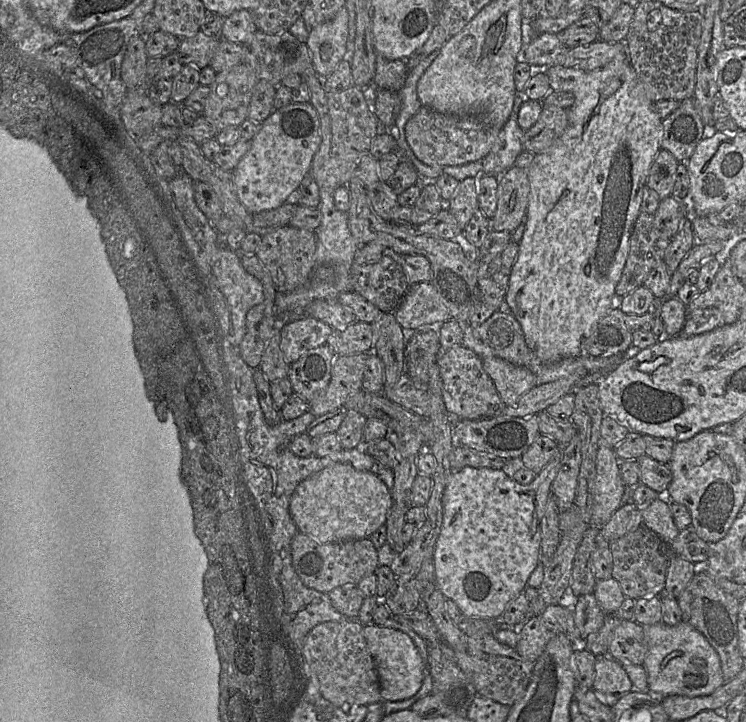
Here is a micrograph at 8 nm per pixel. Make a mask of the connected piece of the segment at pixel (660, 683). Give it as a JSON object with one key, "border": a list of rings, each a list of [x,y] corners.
{"border":[[[681,621],[674,626],[659,622],[643,627],[648,644],[643,662],[650,690],[648,693],[663,697],[669,695],[698,697],[710,695],[725,684],[718,653],[692,625]]]}

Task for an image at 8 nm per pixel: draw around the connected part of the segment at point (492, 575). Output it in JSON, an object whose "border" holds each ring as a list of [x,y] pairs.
{"border":[[[561,450],[554,456],[551,462],[528,485],[516,482],[502,468],[473,468],[464,467],[452,474],[444,492],[443,523],[440,534],[435,544],[433,563],[435,567],[436,587],[444,594],[445,599],[452,599],[460,610],[467,616],[480,618],[499,618],[506,607],[515,600],[528,586],[528,579],[540,562],[541,554],[541,523],[544,517],[547,502],[552,493],[552,484],[557,476],[562,459]]]}

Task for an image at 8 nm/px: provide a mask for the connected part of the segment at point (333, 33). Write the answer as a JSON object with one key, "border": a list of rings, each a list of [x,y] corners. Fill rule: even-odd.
{"border":[[[342,7],[329,21],[309,31],[307,46],[314,69],[319,77],[326,78],[343,60],[348,37],[348,12]]]}

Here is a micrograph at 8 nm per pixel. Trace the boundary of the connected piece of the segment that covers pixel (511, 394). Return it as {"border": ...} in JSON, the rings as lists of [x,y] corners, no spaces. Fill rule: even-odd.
{"border":[[[497,357],[485,358],[482,363],[506,406],[515,404],[522,395],[537,385],[535,375],[526,367]]]}

